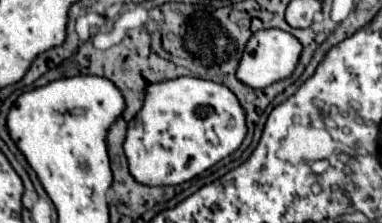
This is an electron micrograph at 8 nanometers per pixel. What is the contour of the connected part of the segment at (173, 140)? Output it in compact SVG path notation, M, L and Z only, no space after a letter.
M178 77L148 85L140 117L136 115L128 125L124 151L138 183L178 185L234 153L246 131L245 112L228 87L206 79Z

